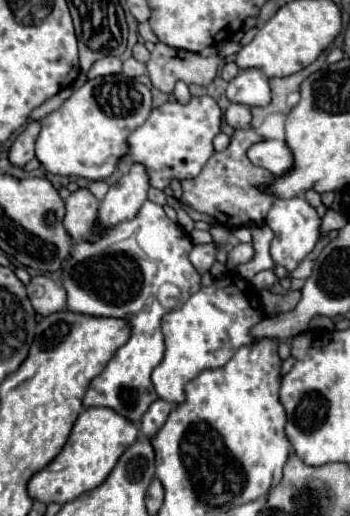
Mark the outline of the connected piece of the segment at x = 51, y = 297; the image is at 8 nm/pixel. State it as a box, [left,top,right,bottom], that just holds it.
[27,275,67,315]

